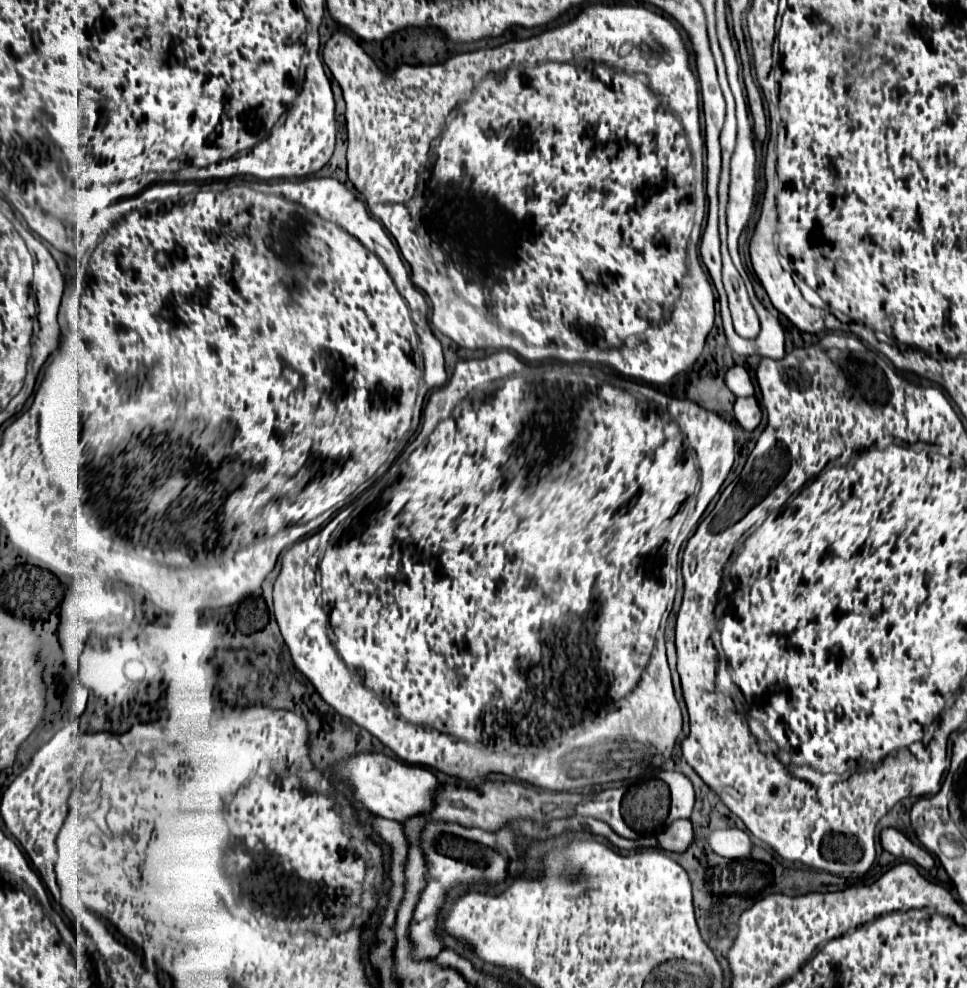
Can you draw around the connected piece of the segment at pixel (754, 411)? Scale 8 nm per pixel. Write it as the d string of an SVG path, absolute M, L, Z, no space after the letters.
M750 396L750 398L736 398L734 416L736 416L736 422L746 432L752 432L760 424L760 420L762 420L762 412L760 412L760 406L758 406L756 398L754 396Z

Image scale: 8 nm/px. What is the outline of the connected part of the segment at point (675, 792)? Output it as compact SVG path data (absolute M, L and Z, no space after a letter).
M676 770L666 774L662 780L670 786L670 792L672 792L672 806L670 806L670 814L666 822L670 824L676 818L690 818L692 806L694 806L694 790L690 780Z

